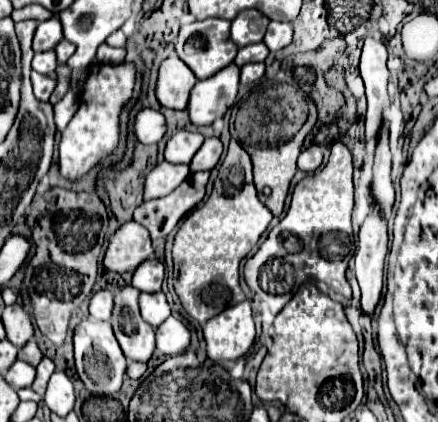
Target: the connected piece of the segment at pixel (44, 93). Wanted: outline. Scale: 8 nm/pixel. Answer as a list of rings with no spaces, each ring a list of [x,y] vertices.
[[[32,70],[32,88],[34,88],[34,96],[36,96],[40,102],[48,102],[52,90],[56,88],[56,80]]]

